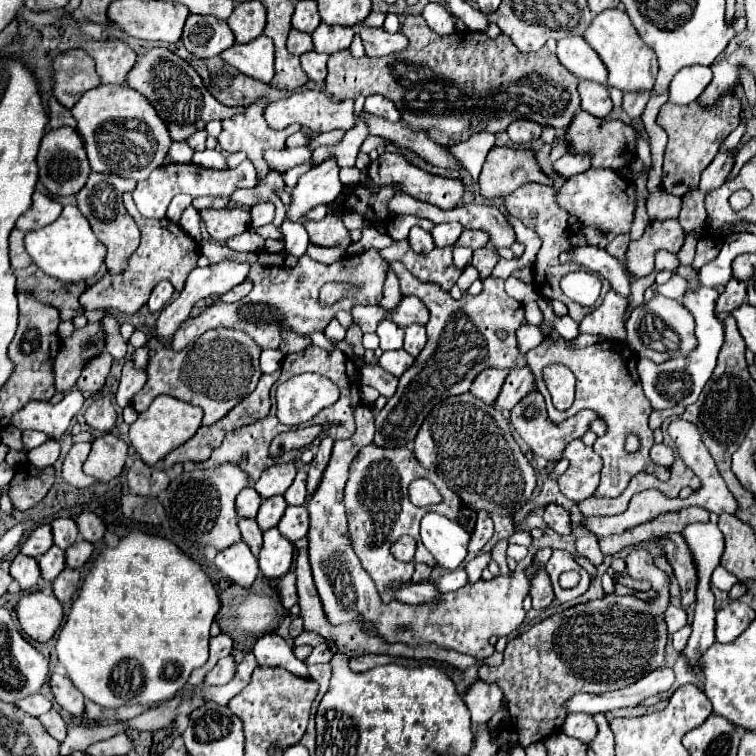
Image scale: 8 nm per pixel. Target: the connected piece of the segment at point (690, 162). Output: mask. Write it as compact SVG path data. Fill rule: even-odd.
M732 94L722 96L712 108L702 108L698 102L686 106L666 102L660 108L656 122L668 134L668 146L664 154L664 182L670 188L682 190L682 194L698 188L700 172L714 160L720 142L740 124L740 110L740 100Z

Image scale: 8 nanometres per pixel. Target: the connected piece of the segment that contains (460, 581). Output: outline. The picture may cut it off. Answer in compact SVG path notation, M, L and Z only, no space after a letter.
M456 568L448 574L444 574L444 578L436 580L436 586L442 590L442 592L456 592L458 588L464 588L468 586L468 574L464 568Z

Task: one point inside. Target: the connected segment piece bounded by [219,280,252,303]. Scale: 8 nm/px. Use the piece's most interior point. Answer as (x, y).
(238, 292)

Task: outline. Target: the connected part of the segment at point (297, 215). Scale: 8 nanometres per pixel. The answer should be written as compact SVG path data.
M334 158L310 168L304 176L300 176L294 192L292 192L292 204L288 206L286 216L290 220L302 220L302 216L318 206L318 204L330 204L338 198L344 184L338 178L340 166Z

